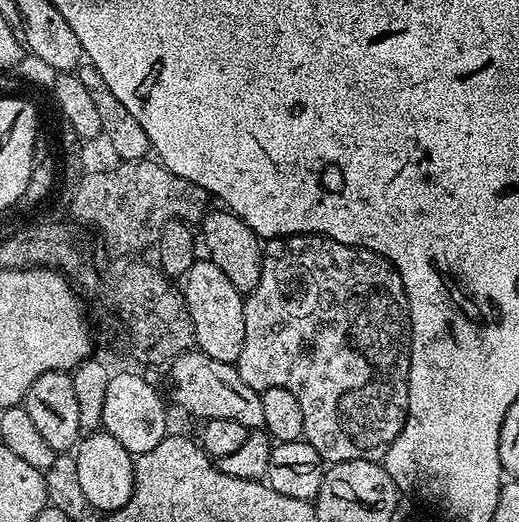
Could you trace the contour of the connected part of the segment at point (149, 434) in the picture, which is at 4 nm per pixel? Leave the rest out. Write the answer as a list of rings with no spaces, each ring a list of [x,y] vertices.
[[[131,371],[112,374],[102,401],[100,424],[104,432],[113,435],[135,457],[157,447],[169,431],[167,411],[160,395],[145,378]]]

